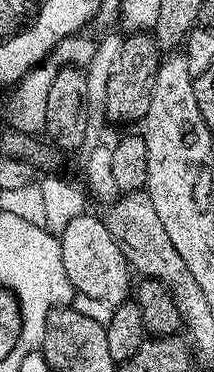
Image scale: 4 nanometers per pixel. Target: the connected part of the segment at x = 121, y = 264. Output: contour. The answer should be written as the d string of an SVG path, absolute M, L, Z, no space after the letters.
M82 214L73 218L59 236L59 246L65 274L78 295L97 298L112 306L128 303L133 288L133 272L113 234L109 234L106 223L100 217L98 220L95 216Z

